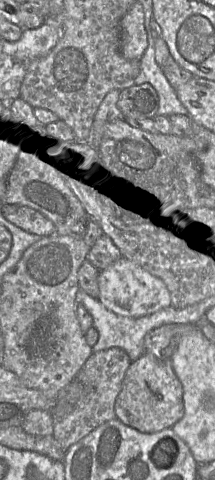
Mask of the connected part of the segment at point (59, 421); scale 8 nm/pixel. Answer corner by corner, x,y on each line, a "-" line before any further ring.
112,347
94,352
84,363
82,370
91,379
93,392
87,403
77,407
64,418
55,418
53,437
64,451
80,441
98,426
116,418
115,402
122,388
125,373
132,361
121,348

